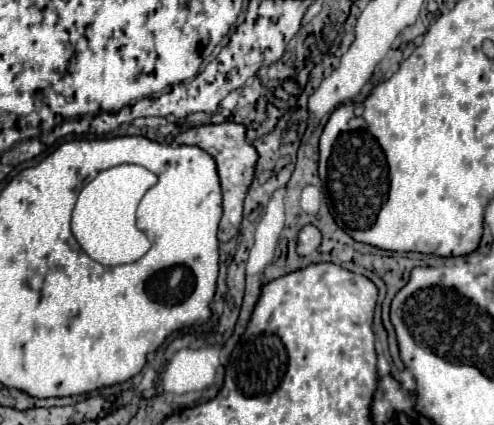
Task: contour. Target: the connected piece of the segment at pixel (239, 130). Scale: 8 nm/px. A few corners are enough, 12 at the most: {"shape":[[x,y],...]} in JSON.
{"shape":[[206,124],[176,136],[218,164],[224,214],[218,240],[236,236],[258,152],[246,126]]}

